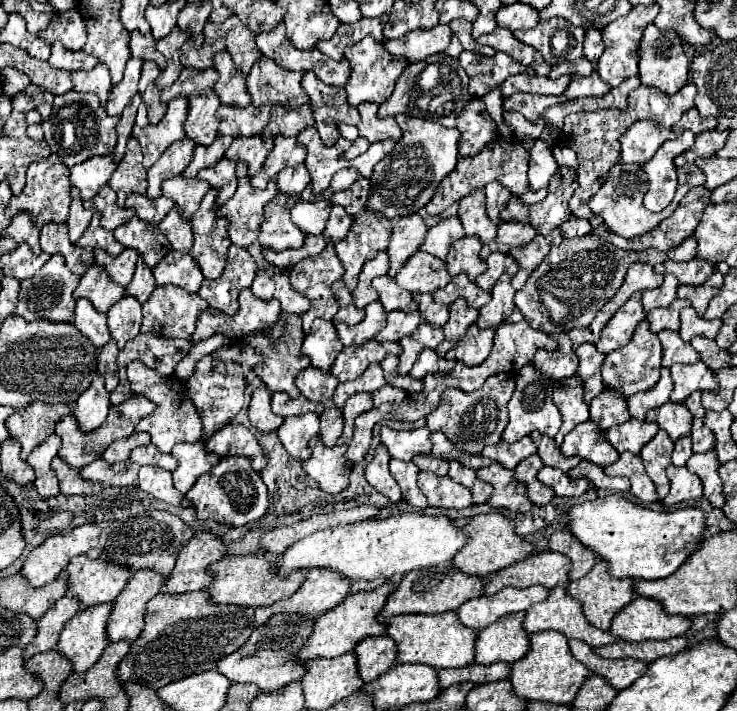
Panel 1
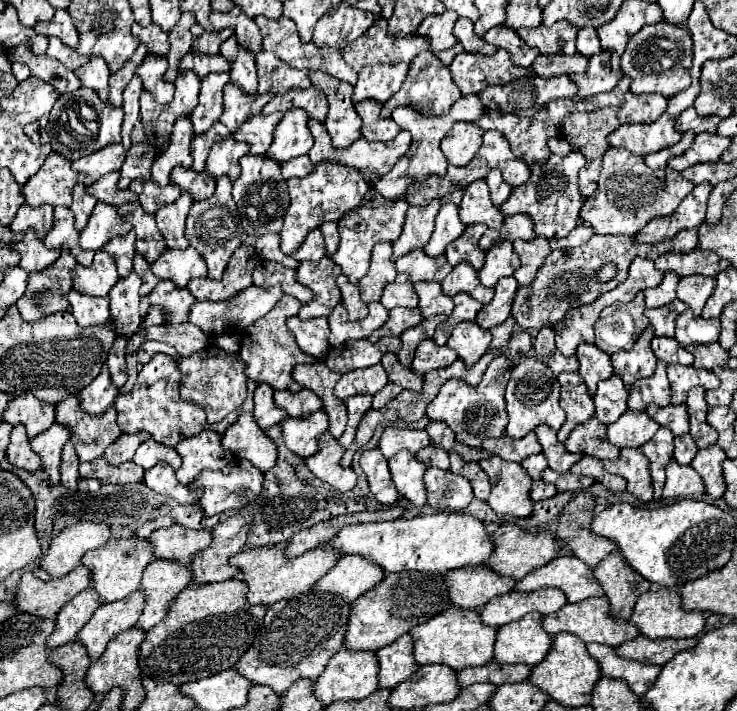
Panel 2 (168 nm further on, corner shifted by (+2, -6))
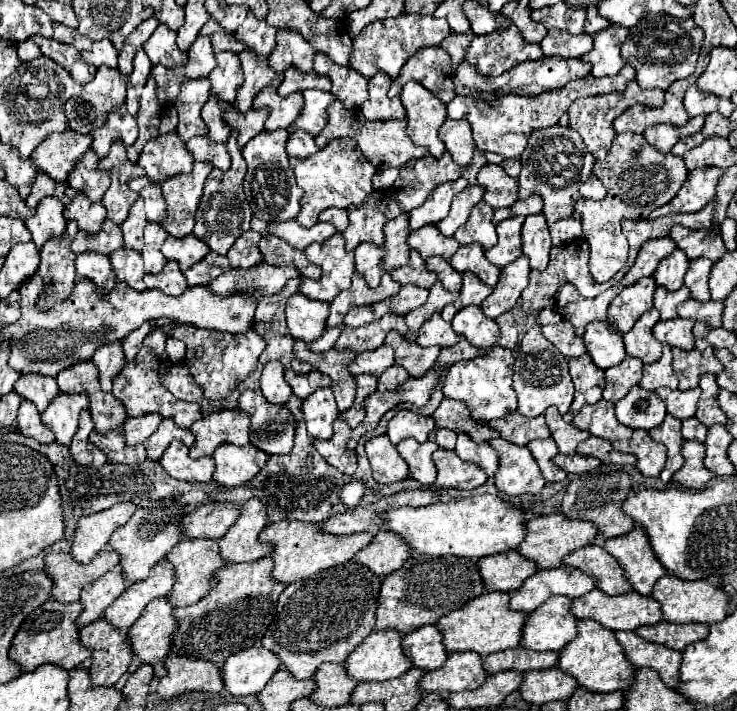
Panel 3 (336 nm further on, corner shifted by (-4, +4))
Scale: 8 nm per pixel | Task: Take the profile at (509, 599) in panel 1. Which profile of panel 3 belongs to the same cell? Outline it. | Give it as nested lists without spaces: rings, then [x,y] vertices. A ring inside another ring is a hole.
[[[552,568],[552,570],[538,570],[526,584],[512,594],[510,608],[520,612],[534,612],[534,608],[542,606],[550,596],[584,596],[594,590],[598,580],[578,568]]]

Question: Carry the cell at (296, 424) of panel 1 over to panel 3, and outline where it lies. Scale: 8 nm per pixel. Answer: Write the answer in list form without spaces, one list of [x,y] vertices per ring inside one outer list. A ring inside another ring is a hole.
[[[320,388],[308,398],[304,398],[302,410],[304,410],[308,434],[312,438],[326,440],[332,436],[332,422],[340,416],[332,388]]]

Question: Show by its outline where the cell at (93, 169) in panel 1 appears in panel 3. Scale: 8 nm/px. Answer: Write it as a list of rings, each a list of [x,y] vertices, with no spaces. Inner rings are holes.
[[[126,106],[124,108],[116,108],[108,114],[106,124],[102,128],[96,128],[92,132],[92,150],[102,158],[106,156],[106,152],[110,150],[110,144],[114,140],[122,140],[126,146],[134,144],[138,136],[138,126],[136,126],[136,118],[128,114]]]

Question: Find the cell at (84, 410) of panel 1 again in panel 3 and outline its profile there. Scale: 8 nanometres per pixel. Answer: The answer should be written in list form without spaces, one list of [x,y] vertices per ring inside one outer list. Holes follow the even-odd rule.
[[[122,340],[106,342],[94,352],[94,364],[98,364],[100,370],[100,386],[104,392],[112,390],[112,378],[122,370],[122,364],[126,364],[124,352],[122,352]]]

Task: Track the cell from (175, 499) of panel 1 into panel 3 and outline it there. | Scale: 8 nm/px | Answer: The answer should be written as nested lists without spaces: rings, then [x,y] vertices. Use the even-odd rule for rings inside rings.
[[[174,440],[164,456],[160,458],[162,468],[178,480],[188,480],[188,482],[210,482],[214,474],[214,458],[212,456],[202,456],[202,458],[190,458],[188,448],[180,442]]]

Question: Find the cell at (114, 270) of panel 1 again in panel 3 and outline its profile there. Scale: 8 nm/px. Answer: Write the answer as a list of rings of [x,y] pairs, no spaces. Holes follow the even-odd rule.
[[[138,198],[132,208],[128,218],[122,222],[122,230],[124,230],[124,246],[126,248],[134,248],[134,250],[142,250],[142,230],[146,226],[146,214],[144,214],[144,200]]]

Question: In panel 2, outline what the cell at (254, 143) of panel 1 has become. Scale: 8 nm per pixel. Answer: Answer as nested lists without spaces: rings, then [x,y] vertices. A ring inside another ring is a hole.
[[[276,112],[276,114],[270,114],[270,116],[252,116],[248,118],[248,122],[244,122],[244,126],[240,130],[234,132],[234,138],[236,142],[246,142],[250,146],[250,152],[248,154],[254,154],[254,156],[264,156],[268,152],[268,148],[272,146],[272,140],[274,140],[274,128],[276,124],[280,122],[284,114]]]

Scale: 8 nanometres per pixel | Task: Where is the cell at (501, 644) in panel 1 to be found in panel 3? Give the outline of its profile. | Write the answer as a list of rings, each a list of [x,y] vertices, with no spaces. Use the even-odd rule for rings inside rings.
[[[552,596],[528,614],[520,646],[530,650],[560,652],[578,634],[578,618],[570,612],[568,596]]]

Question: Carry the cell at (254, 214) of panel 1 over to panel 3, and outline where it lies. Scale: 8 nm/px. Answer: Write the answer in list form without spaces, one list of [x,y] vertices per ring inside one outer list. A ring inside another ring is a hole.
[[[282,128],[274,132],[262,130],[242,148],[242,154],[248,162],[248,172],[244,178],[246,200],[250,204],[250,210],[256,214],[256,218],[264,218],[268,222],[270,220],[290,220],[290,218],[296,218],[296,214],[300,212],[298,200],[302,196],[302,190],[296,186],[294,172],[288,164],[288,154],[286,154],[288,136],[290,134]],[[258,198],[262,198],[262,204]],[[264,198],[266,198],[266,204],[264,204]]]

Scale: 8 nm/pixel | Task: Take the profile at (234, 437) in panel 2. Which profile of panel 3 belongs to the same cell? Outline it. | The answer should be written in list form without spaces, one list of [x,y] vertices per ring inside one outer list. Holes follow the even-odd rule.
[[[244,390],[238,408],[250,416],[250,444],[266,454],[290,452],[296,420],[288,406],[266,402],[260,390]]]

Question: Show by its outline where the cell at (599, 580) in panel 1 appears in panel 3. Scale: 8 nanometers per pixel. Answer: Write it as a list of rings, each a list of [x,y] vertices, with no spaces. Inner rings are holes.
[[[636,526],[624,536],[608,538],[604,548],[622,564],[626,578],[638,594],[650,594],[656,580],[666,574],[666,568],[656,558],[650,538],[642,526]]]

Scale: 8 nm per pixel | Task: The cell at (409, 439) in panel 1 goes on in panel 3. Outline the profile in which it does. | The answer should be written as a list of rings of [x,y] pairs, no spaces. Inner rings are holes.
[[[398,410],[396,416],[388,422],[388,438],[392,444],[398,444],[404,438],[414,438],[426,442],[428,434],[434,430],[432,416],[422,416],[412,410]]]

